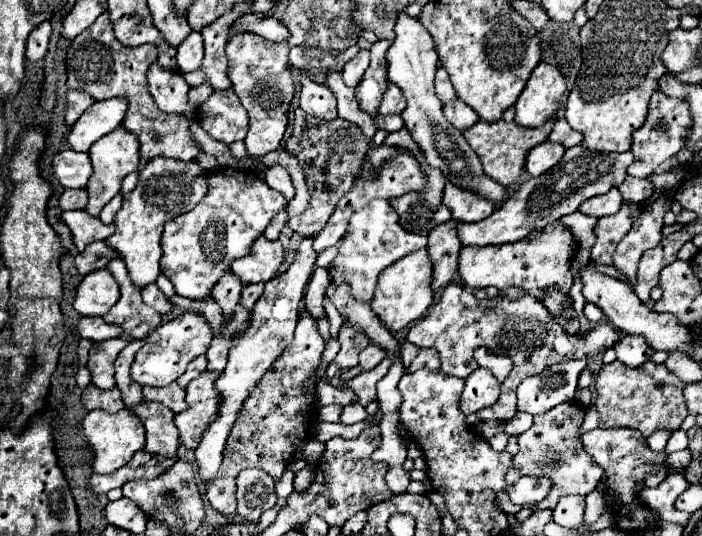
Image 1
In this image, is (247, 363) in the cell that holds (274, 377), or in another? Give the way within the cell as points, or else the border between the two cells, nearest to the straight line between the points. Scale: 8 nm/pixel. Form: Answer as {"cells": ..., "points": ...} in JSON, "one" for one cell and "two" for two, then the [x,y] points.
{"cells":"two","points":[[249,395],[252,394],[257,382],[260,382],[261,376],[267,372],[269,366],[272,366],[272,363],[276,361],[283,351]]}

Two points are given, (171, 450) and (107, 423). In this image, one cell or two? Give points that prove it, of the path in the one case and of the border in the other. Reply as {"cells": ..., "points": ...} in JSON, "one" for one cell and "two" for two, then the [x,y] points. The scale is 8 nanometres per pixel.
{"cells":"two","points":[[131,409],[141,419],[141,422],[143,423],[143,426],[146,430],[146,444],[144,449]]}

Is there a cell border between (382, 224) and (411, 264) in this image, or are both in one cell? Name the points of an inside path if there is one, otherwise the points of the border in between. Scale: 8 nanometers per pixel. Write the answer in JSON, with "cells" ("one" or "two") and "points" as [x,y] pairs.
{"cells":"two","points":[[382,271],[393,265],[393,262],[401,261],[401,258],[404,258],[407,254],[412,254],[421,248],[427,247]]}

